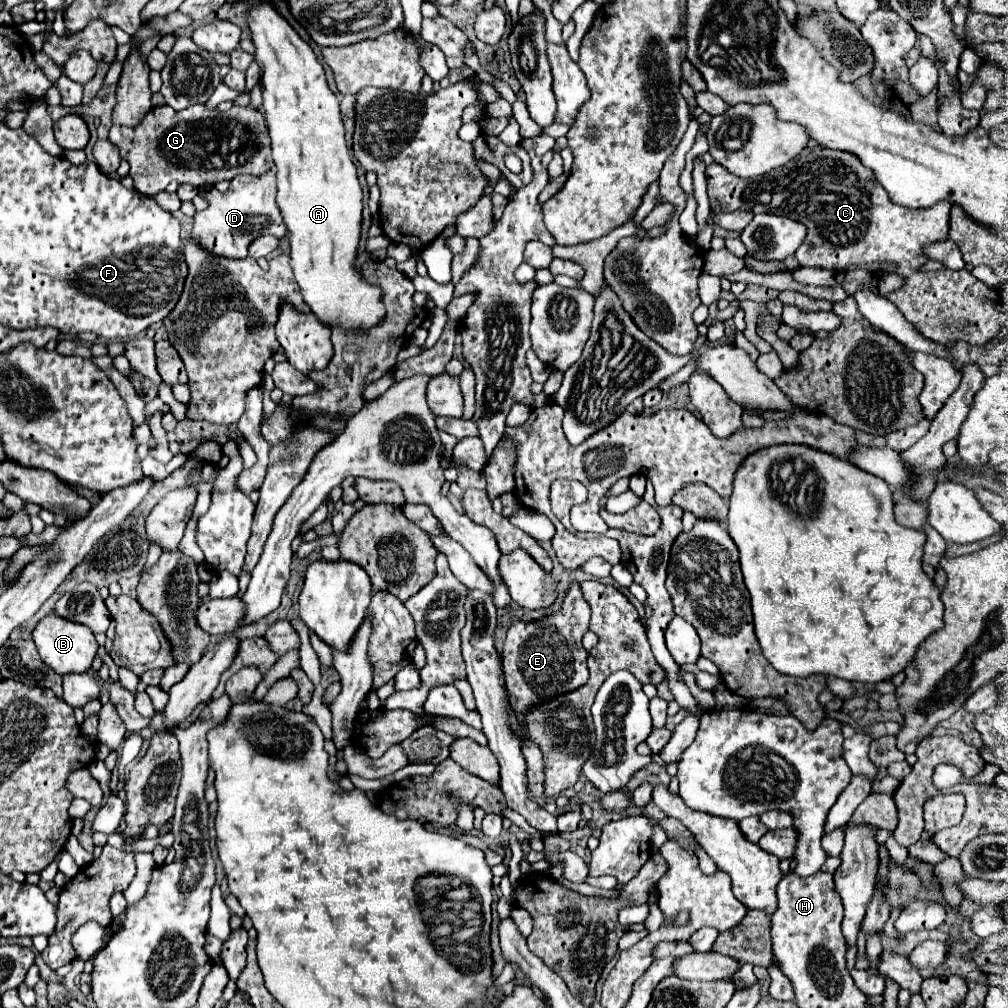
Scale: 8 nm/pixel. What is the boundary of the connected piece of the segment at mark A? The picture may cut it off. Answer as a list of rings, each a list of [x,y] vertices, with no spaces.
[[[262,2],[258,4],[254,10],[248,12],[248,26],[250,26],[250,38],[256,46],[256,60],[260,64],[260,68],[264,70],[262,74],[262,92],[264,92],[264,114],[266,114],[266,122],[268,122],[268,130],[270,130],[270,138],[272,138],[272,158],[274,158],[274,164],[276,164],[276,184],[278,184],[278,194],[276,194],[276,204],[280,208],[280,214],[284,218],[284,224],[288,228],[288,238],[290,238],[290,266],[292,266],[292,272],[296,276],[296,282],[302,290],[302,296],[304,296],[304,302],[310,306],[310,310],[318,316],[320,322],[328,324],[328,326],[340,326],[344,330],[352,330],[352,332],[364,332],[364,330],[370,330],[374,326],[378,326],[384,316],[386,316],[386,310],[384,310],[384,304],[382,304],[382,290],[374,284],[370,284],[360,270],[356,270],[356,258],[358,258],[358,244],[360,244],[360,234],[362,234],[362,186],[358,182],[358,176],[356,176],[356,166],[352,162],[352,156],[348,152],[348,146],[346,146],[346,138],[344,138],[344,124],[342,124],[342,116],[340,116],[340,108],[338,108],[338,100],[336,96],[330,92],[328,84],[326,84],[326,74],[324,74],[324,68],[322,64],[318,62],[316,54],[312,52],[312,48],[294,32],[294,28],[274,10],[274,6],[270,6],[268,2]]]

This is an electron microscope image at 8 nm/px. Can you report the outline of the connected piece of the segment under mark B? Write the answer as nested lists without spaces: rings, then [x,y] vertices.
[[[48,614],[38,622],[38,626],[32,632],[32,638],[36,642],[36,648],[40,652],[40,658],[44,664],[48,664],[54,672],[60,676],[64,674],[82,674],[88,672],[92,666],[92,660],[98,652],[98,642],[88,628],[80,624],[72,624],[70,620],[58,620],[56,614]]]

